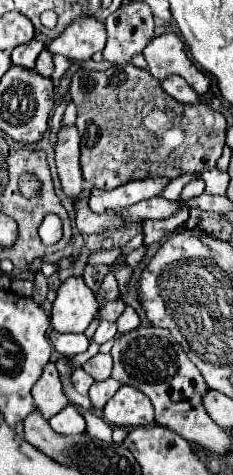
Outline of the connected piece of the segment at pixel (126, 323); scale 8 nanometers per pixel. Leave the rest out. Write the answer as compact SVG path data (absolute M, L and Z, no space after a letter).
M127 306L125 308L125 312L119 316L119 320L117 320L117 330L119 330L119 334L123 334L123 332L131 332L133 328L137 328L139 326L139 314L131 308L131 306Z

